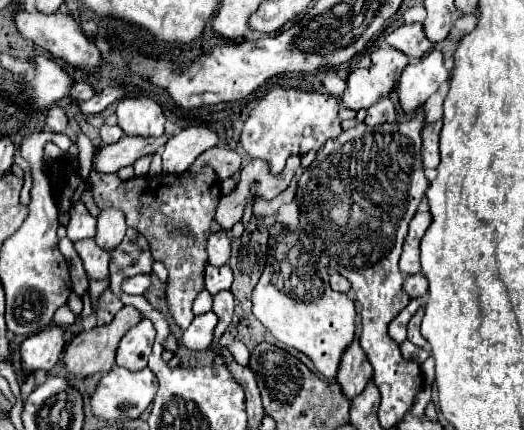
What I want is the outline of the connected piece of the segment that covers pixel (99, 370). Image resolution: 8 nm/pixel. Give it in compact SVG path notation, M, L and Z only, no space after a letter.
M123 306L117 316L113 318L111 324L107 326L97 326L89 332L81 332L77 334L67 346L65 346L65 352L63 352L63 364L65 364L65 370L75 376L75 378L87 378L87 376L93 376L93 374L105 374L113 368L115 364L115 350L117 350L117 344L119 340L123 338L123 334L133 328L137 322L141 322L141 312L137 312L133 306Z

